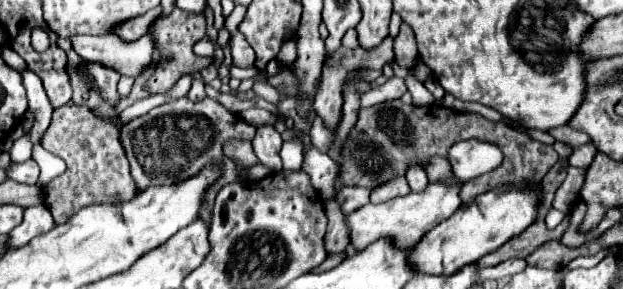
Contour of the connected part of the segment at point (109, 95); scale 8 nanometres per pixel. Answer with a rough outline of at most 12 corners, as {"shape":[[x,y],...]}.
{"shape":[[86,62],[88,74],[102,90],[102,98],[116,106],[120,96],[118,72],[100,64]]}

